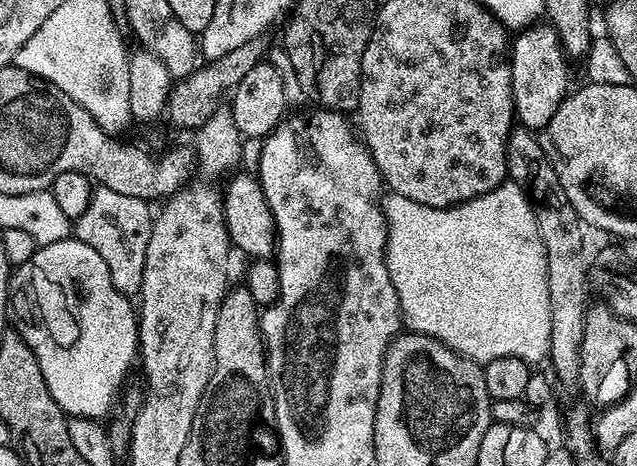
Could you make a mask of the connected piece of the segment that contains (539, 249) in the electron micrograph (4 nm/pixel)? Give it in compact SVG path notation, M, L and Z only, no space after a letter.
M505 180L492 191L480 195L471 201L452 205L449 209L437 209L424 203L412 203L412 199L404 199L404 195L387 192L381 202L382 214L386 217L386 266L392 279L392 287L396 287L398 302L402 308L403 322L409 332L423 333L437 341L443 341L452 351L464 355L468 359L485 363L501 357L515 357L527 363L545 362L550 351L550 300L548 299L548 267L544 255L544 243L540 239L540 231L536 227L536 219L524 191L512 180Z

